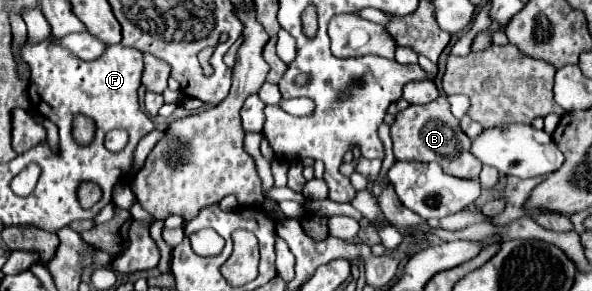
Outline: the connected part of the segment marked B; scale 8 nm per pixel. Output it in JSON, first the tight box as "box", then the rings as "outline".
{"box":[391,97,481,179],"outline":[[[437,97],[427,105],[409,105],[401,113],[397,113],[395,127],[391,127],[391,139],[397,161],[435,161],[449,175],[463,179],[479,177],[481,163],[469,153],[471,139],[461,131],[459,119],[451,115],[447,97]]]}

